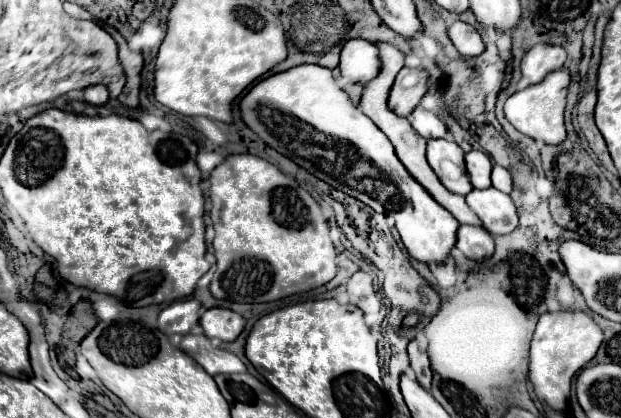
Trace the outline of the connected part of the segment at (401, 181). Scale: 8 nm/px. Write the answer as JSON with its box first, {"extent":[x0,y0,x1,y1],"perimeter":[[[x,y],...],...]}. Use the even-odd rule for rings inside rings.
{"extent":[239,64,459,266],"perimeter":[[[301,64],[285,72],[271,74],[255,82],[239,100],[239,112],[245,126],[255,132],[269,148],[293,160],[297,166],[305,168],[319,180],[331,184],[335,190],[341,190],[359,202],[371,206],[377,212],[391,212],[395,218],[395,228],[399,230],[401,242],[407,254],[427,266],[445,264],[457,242],[459,222],[441,208],[431,196],[417,184],[403,164],[397,160],[395,150],[387,136],[355,106],[349,96],[335,84],[331,70],[317,64]]]}

